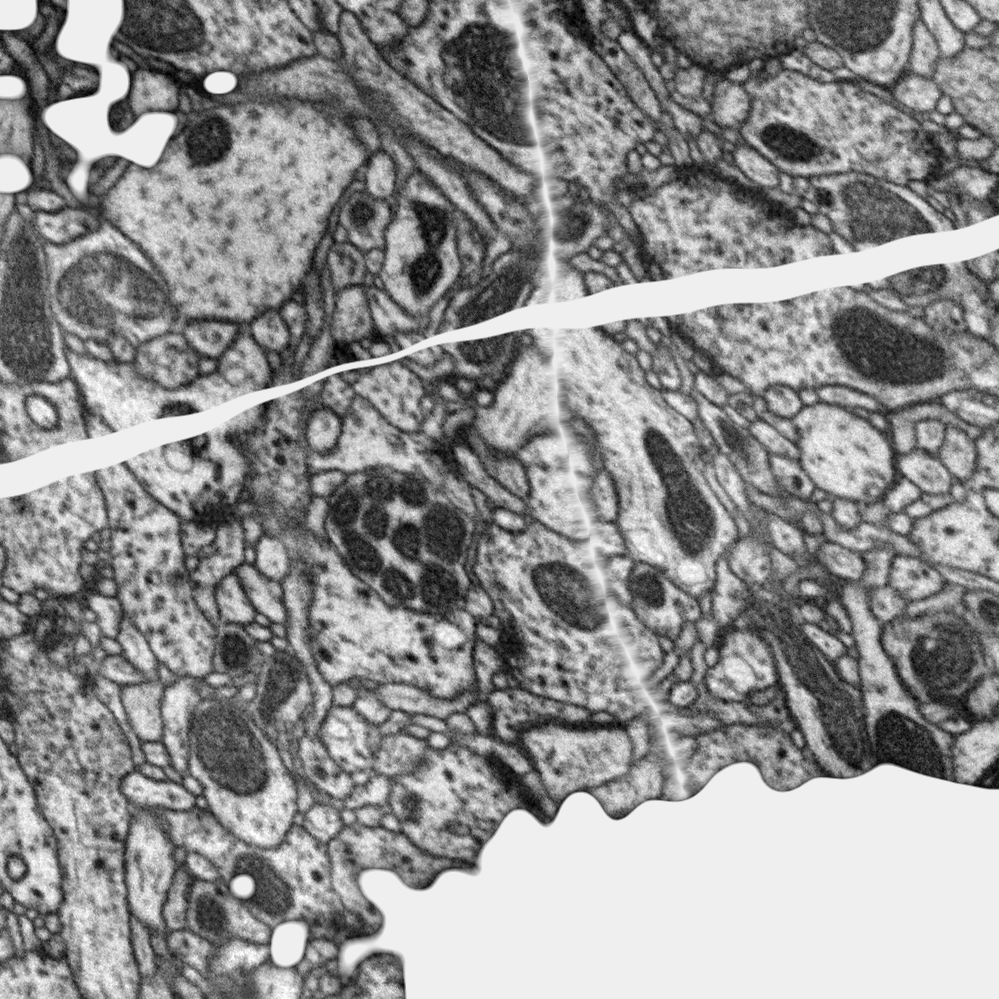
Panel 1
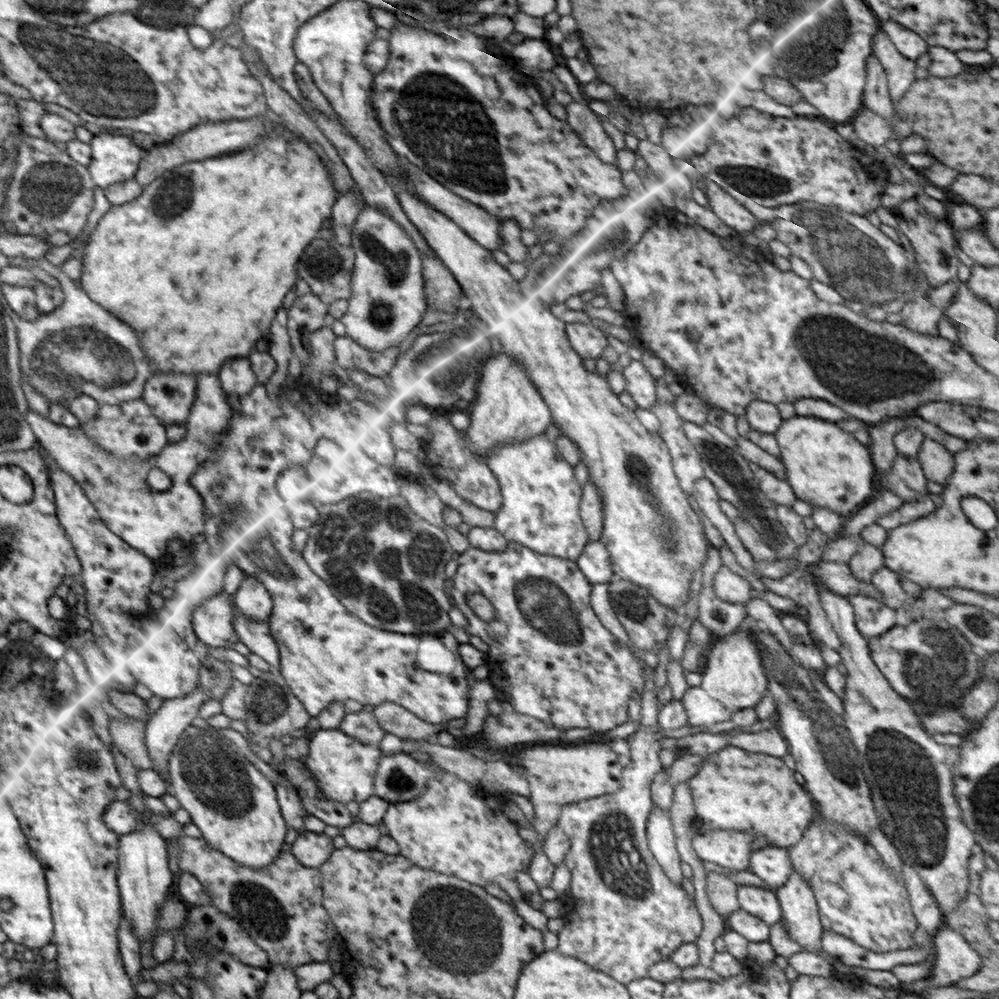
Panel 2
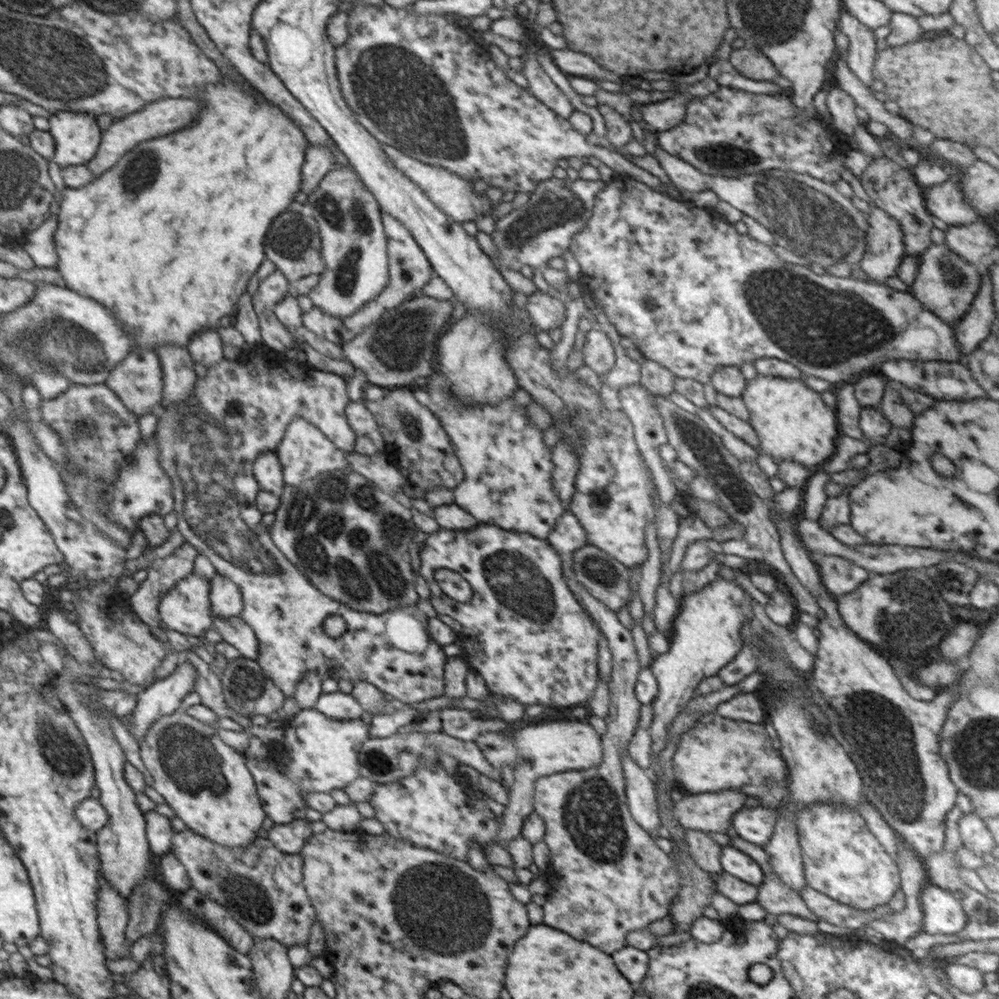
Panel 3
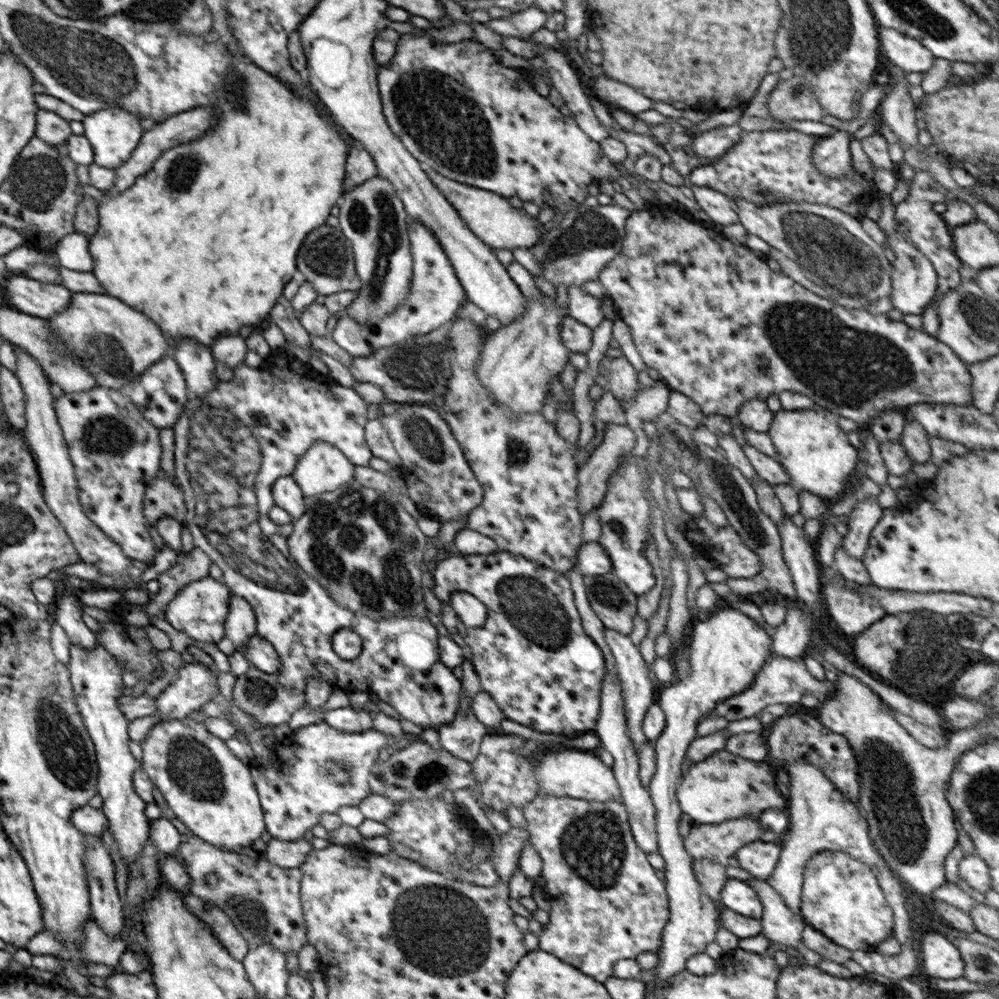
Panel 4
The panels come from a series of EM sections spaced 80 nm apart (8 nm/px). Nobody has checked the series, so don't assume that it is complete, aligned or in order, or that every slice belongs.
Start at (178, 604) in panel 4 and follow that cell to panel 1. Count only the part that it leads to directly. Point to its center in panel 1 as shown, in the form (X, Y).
(233, 604)

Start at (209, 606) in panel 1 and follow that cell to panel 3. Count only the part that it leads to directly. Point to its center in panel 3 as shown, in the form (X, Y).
(164, 574)

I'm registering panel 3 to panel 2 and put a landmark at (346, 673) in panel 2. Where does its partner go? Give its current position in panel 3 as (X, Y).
(320, 657)

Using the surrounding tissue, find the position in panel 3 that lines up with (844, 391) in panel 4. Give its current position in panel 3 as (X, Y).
(819, 351)

